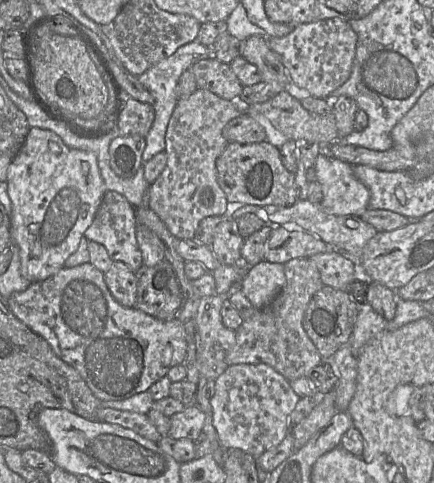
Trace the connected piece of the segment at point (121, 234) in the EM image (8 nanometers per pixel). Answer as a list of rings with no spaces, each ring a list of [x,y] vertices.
[[[105,191],[92,223],[84,232],[89,241],[102,244],[113,261],[121,261],[136,272],[142,265],[142,254],[136,238],[136,208],[116,191]]]

